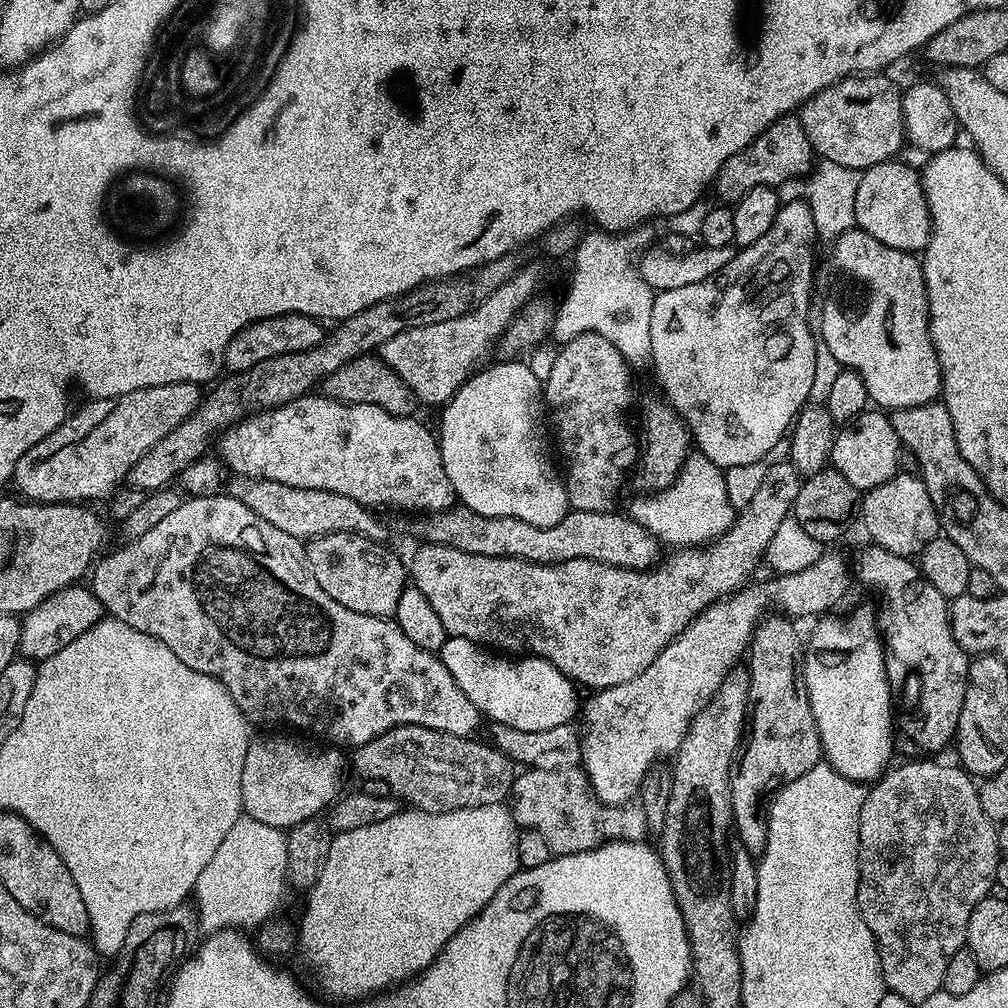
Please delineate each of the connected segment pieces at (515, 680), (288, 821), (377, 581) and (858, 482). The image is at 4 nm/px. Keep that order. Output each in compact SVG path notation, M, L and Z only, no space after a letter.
M449 636L438 653L462 694L474 702L477 713L484 715L485 712L489 721L514 726L514 730L550 730L569 723L575 712L577 715L578 688L562 674L562 670L540 656L526 654L517 664L511 664L506 657L495 656L492 652L495 651L472 640Z
M253 735L251 737L251 739L249 739L248 749L246 750L246 762L242 762L242 802L244 803L244 812L246 813L246 815L248 815L250 818L254 818L258 822L266 822L266 826L274 826L275 828L279 828L281 830L289 830L296 824L302 823L304 820L307 820L310 817L317 817L322 812L320 810L324 806L326 808L337 797L337 794L341 791L340 775L342 775L344 772L344 764L345 764L345 768L346 768L346 756L343 756L343 754L345 755L345 753L343 751L341 751L341 749L339 747L336 747L336 746L325 746L323 743L320 743L320 742L312 742L312 743L316 743L316 744L303 744L302 741L291 740L291 738L288 736L256 736L256 735Z
M331 532L307 541L308 565L322 590L358 614L392 618L402 590L406 587L406 564L383 543L367 540L353 532Z
M865 410L855 420L845 423L837 431L836 439L832 441L830 464L838 470L838 474L842 474L842 478L846 478L846 482L850 482L850 486L858 490L867 490L897 475L898 454L901 447L900 436L894 430L891 419L883 411Z

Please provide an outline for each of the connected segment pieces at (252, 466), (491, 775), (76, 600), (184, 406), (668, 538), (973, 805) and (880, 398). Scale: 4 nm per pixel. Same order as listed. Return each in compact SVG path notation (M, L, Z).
M323 394L299 396L294 402L258 412L232 425L219 437L218 448L219 444L220 459L227 471L237 476L346 494L346 498L354 498L354 502L373 510L401 508L404 512L431 514L443 512L454 504L450 478L446 478L446 466L442 466L444 456L440 452L437 433L419 424L412 416L395 416L378 406L344 404Z
M413 724L392 728L386 734L376 736L350 756L350 764L356 767L360 778L382 778L386 786L401 801L409 800L413 809L422 812L453 812L463 808L477 808L491 804L504 804L509 799L514 779L514 765L498 749L487 742L479 744L476 738L455 736L438 730L430 730Z
M77 582L71 588L63 588L50 598L43 600L38 606L34 606L23 617L20 625L20 646L19 651L27 659L39 662L58 654L62 646L70 646L78 634L86 634L99 620L105 619L106 613L102 602L92 592L91 587Z
M190 382L130 390L130 394L105 400L89 399L89 404L77 412L75 409L42 442L18 458L14 485L21 493L17 493L37 504L75 504L111 497L127 481L134 462L162 442L201 399L201 385Z
M699 452L687 457L683 470L670 487L644 494L628 509L632 520L654 533L661 543L672 544L674 548L701 547L719 539L733 524L735 513L729 502L723 469Z
M916 760L913 764L900 764L889 767L865 791L860 825L858 826L858 842L860 843L860 877L858 878L858 910L870 926L870 934L876 939L876 949L880 951L880 973L884 979L884 987L889 992L906 998L914 1006L919 1006L926 998L930 998L944 986L944 975L950 958L959 948L968 942L968 923L974 906L993 891L996 879L996 864L1002 858L999 846L996 844L997 825L982 810L978 784L964 769L952 764L939 764L936 760Z
M853 227L848 232L842 233L831 241L832 253L828 256L828 261L824 264L824 269L818 272L818 300L820 296L820 328L818 324L818 336L823 344L830 346L830 354L838 358L838 362L844 368L852 368L866 382L869 401L877 409L895 410L897 408L909 408L910 406L922 406L923 404L933 403L941 395L942 381L940 378L940 363L934 350L932 336L928 333L928 291L924 285L924 265L911 252L894 250L878 238L870 238L861 228Z

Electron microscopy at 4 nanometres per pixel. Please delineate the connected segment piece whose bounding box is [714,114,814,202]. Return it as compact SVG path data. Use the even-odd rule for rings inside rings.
M789 114L774 121L765 132L758 134L758 138L754 138L754 142L747 144L738 154L726 158L722 170L718 170L716 175L714 192L724 199L721 201L735 202L763 184L779 186L797 178L807 177L813 168L814 153L810 146L810 138L806 138L806 130L799 115Z

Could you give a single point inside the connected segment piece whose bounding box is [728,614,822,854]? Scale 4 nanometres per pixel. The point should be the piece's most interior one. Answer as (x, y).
(780, 742)

